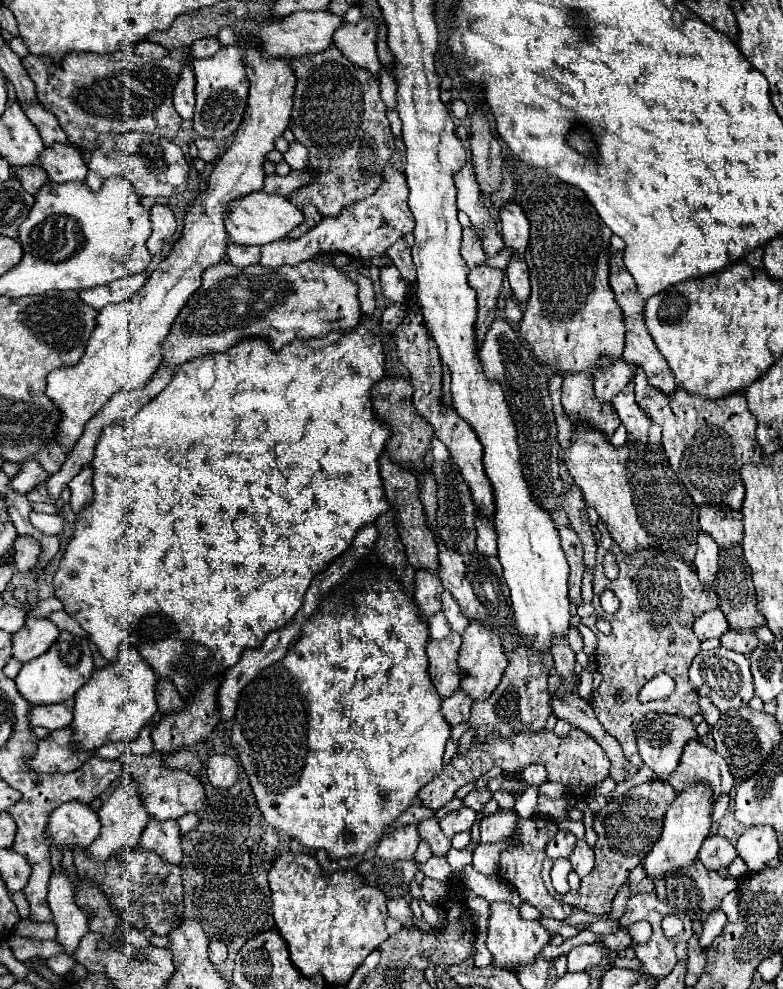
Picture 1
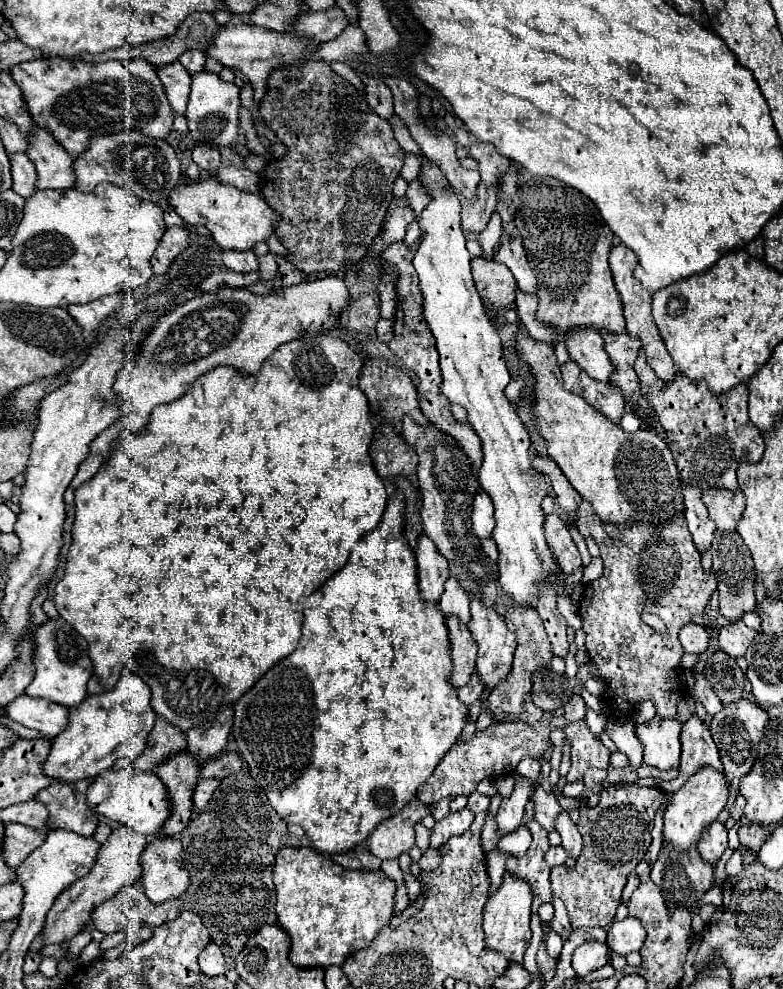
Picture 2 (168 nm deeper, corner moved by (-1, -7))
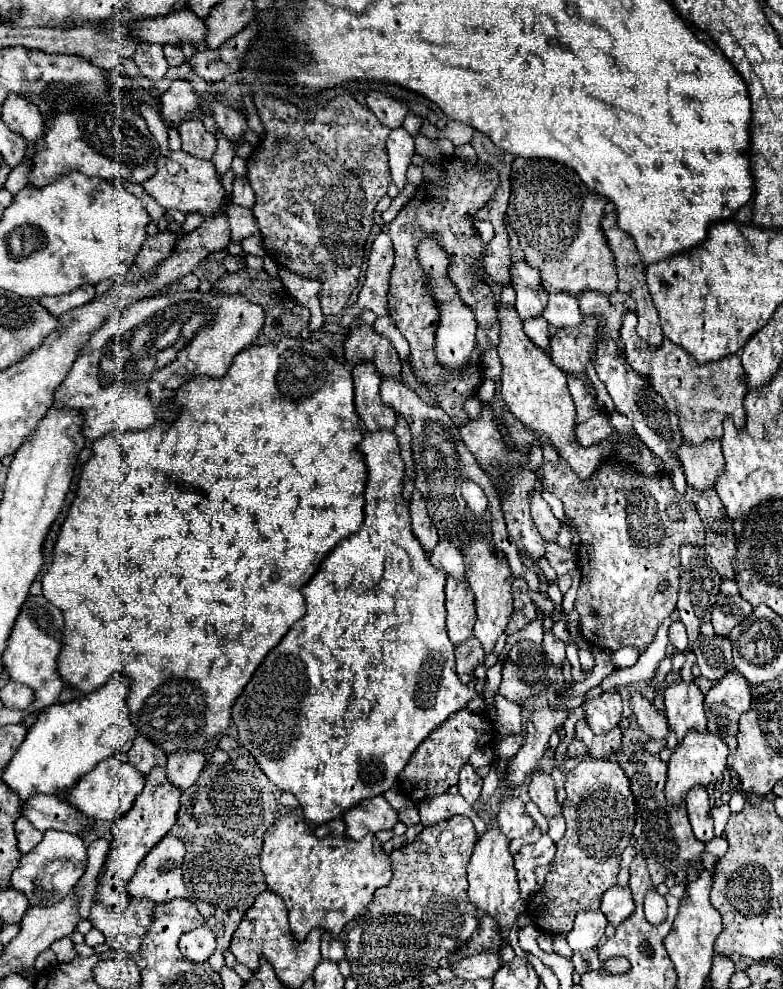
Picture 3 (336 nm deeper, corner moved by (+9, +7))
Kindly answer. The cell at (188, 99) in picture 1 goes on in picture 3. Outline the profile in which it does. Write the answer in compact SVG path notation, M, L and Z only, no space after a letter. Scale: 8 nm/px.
M140 44L134 54L134 62L140 68L140 74L150 78L152 82L164 80L170 68L162 50L164 50L162 44Z

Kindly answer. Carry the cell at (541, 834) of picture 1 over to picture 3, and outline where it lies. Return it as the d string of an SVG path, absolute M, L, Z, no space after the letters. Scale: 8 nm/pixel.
M508 796L502 800L502 806L500 806L496 820L498 820L504 836L510 840L526 836L534 828L534 820L528 816L524 802L520 798L514 798L514 796Z

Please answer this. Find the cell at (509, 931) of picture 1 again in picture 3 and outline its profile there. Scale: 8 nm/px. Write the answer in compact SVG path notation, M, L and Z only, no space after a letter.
M492 820L490 828L478 836L474 854L470 858L468 864L468 898L472 900L472 904L482 910L488 912L488 916L492 916L498 922L498 930L504 938L506 945L499 951L503 962L510 962L514 958L514 950L508 941L510 928L514 926L516 918L526 910L526 902L520 898L520 888L516 882L516 868L514 868L514 858L508 850L508 840L506 836L500 832L498 822Z

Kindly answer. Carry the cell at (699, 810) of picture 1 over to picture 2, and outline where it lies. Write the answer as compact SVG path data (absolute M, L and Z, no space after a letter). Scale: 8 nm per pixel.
M702 766L692 778L684 782L680 790L672 794L672 800L664 812L664 840L672 846L678 846L678 850L690 850L690 846L698 844L698 838L702 836L704 828L718 818L718 814L724 810L728 802L728 782L726 776L712 766Z

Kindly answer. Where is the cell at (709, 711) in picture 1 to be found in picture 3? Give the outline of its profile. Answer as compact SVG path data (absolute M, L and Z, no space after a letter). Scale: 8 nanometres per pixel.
M682 544L680 548L680 560L682 560L682 572L680 572L680 594L678 594L678 612L680 612L680 620L684 622L686 630L688 630L688 650L692 652L694 642L698 642L700 638L700 626L704 622L710 622L710 610L712 604L716 602L716 596L720 594L720 576L718 572L712 568L704 548L700 546L692 546L692 544Z

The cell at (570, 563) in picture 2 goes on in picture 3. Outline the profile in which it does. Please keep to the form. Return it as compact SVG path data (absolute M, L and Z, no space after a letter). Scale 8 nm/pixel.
M534 492L530 496L530 510L532 510L532 520L540 532L540 536L546 542L556 542L558 530L560 530L560 520L552 514L550 506L546 504L546 500L540 496L540 492Z

